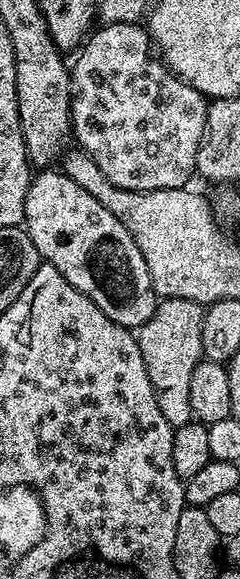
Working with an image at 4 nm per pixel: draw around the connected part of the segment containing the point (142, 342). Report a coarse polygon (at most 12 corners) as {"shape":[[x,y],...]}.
{"shape":[[159,299],[137,329],[160,414],[194,420],[203,305]]}

